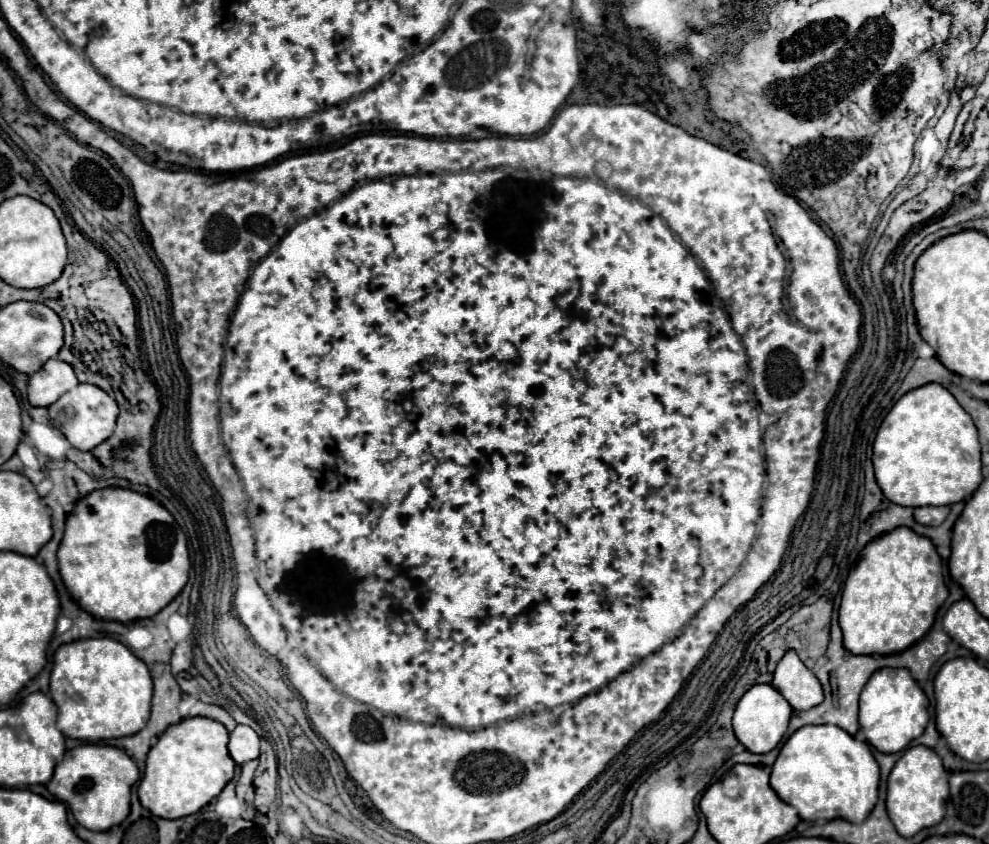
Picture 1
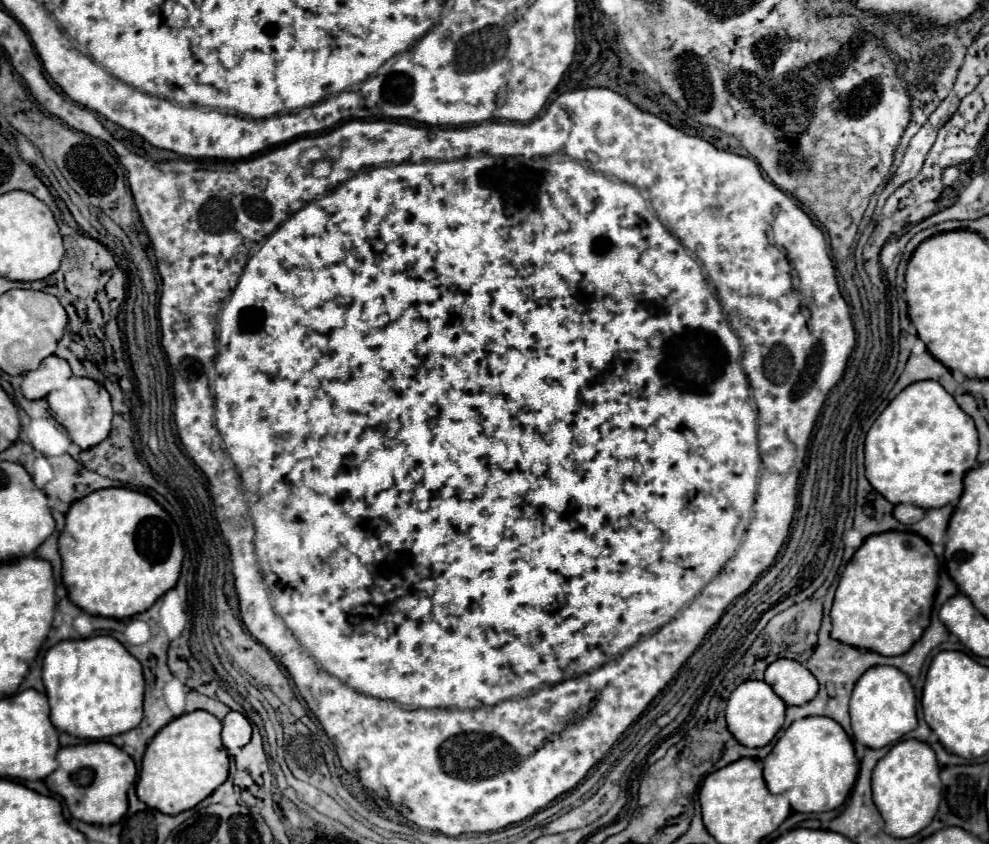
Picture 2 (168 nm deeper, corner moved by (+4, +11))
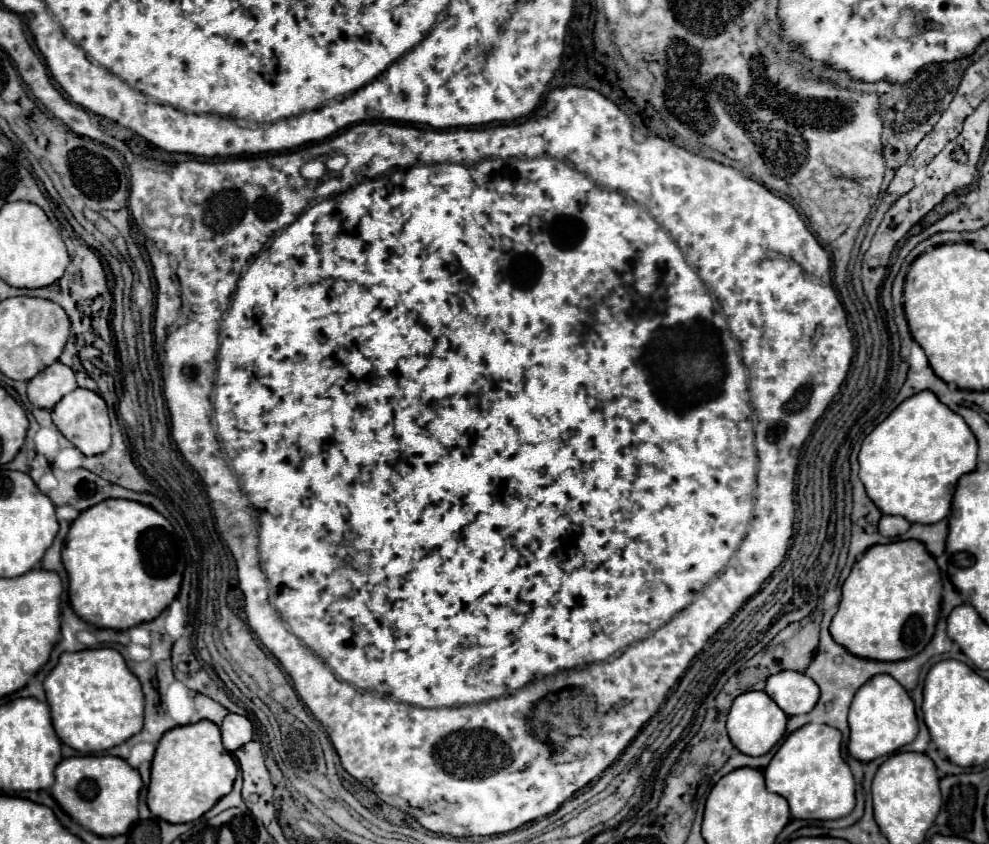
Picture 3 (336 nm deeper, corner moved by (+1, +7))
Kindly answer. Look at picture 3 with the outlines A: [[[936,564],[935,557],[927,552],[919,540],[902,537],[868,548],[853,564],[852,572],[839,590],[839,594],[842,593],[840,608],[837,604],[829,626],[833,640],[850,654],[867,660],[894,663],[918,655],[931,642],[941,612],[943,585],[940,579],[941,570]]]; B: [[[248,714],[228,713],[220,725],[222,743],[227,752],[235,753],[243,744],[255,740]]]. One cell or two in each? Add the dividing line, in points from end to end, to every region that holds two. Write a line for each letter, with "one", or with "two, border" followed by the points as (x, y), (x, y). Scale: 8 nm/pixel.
A: one
B: one

